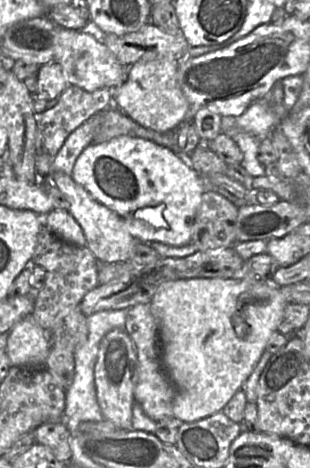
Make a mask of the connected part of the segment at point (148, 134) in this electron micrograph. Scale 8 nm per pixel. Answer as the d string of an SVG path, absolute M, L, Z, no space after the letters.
M112 104L112 106L109 108L89 117L78 128L69 134L64 144L56 154L54 160L52 161L50 175L55 172L64 172L68 175L72 175L77 158L87 146L90 144L108 142L111 139L122 135L137 136L155 142L156 144L166 146L172 150L186 165L192 166L190 156L182 151L178 145L177 127L166 132L158 132L153 129L146 128L135 122L133 119L123 113L117 106Z

